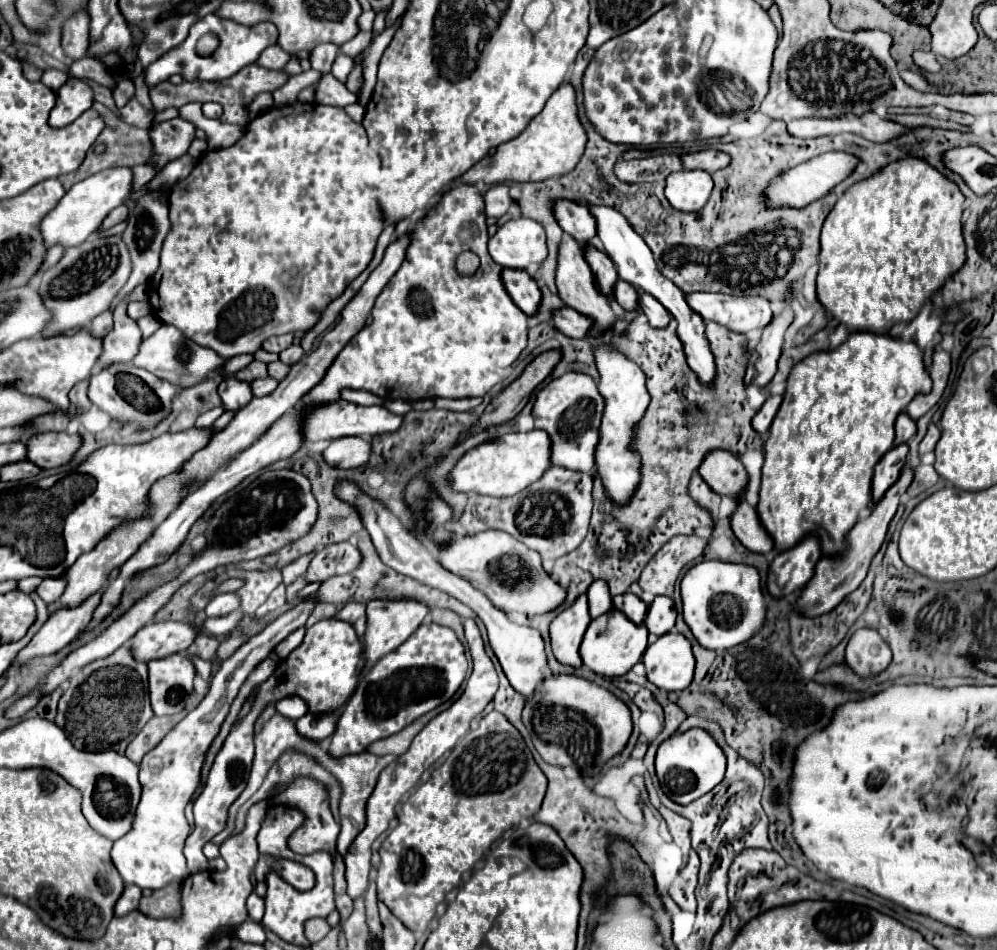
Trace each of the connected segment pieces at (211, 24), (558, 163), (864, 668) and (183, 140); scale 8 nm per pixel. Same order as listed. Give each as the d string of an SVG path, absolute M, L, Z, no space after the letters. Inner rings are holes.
M207 15L189 29L189 35L183 43L169 49L163 57L159 57L157 61L153 61L149 65L147 85L153 87L161 81L167 81L167 77L175 75L175 73L181 75L185 81L223 81L223 79L229 79L231 75L235 75L245 65L255 63L259 59L259 55L263 53L263 49L275 45L275 43L277 43L277 27L273 23L257 23L253 27L245 27L245 25L237 25L235 21L219 19L217 15ZM205 33L215 33L219 37L219 47L211 55L201 57L201 55L197 55L195 45L199 41L199 37Z
M569 83L561 85L545 103L543 111L527 125L527 129L517 135L515 139L501 143L497 147L495 155L489 155L485 159L481 159L473 169L469 169L465 175L461 175L455 183L449 185L449 189L453 185L477 185L479 181L487 183L487 185L495 185L495 183L503 183L503 181L517 181L517 183L527 183L527 181L545 181L549 177L559 177L569 173L571 169L575 169L577 161L581 159L581 153L585 151L585 131L577 119L577 105L575 105L575 91Z
M859 629L849 639L845 661L859 677L875 677L889 667L891 649L875 629Z
M175 117L171 121L153 123L151 125L151 145L153 153L149 157L149 165L159 173L169 161L179 159L187 153L191 141L195 139L195 125L185 121L183 117Z

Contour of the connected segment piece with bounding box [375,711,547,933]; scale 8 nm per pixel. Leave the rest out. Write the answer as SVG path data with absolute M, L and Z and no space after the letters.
M491 711L489 715L485 715L485 717L481 719L479 729L469 731L465 737L461 737L459 743L455 745L455 749L453 749L453 751L449 753L449 757L445 759L445 763L443 763L439 769L435 769L435 771L431 773L431 777L403 803L403 809L401 809L401 815L399 815L399 825L387 835L387 839L381 843L381 849L379 849L381 863L379 863L379 867L377 867L377 877L375 877L375 883L377 883L377 899L383 901L383 903L389 907L389 911L391 911L397 919L401 919L401 921L405 923L407 929L411 929L411 931L415 931L415 933L423 933L423 931L427 929L429 921L435 917L437 905L443 903L445 895L459 885L461 875L463 875L465 871L473 869L473 865L489 851L489 847L491 847L505 831L517 827L523 817L533 817L533 815L537 813L537 809L541 807L541 801L543 801L543 797L545 797L545 789L547 789L547 777L545 777L543 771L537 767L537 763L535 763L531 751L527 749L527 745L525 745L521 733L507 721L505 715L501 715L501 713L497 713L497 711Z

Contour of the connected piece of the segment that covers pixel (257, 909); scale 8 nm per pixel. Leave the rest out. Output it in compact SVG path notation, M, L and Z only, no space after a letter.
M257 893L249 895L249 899L247 899L247 911L249 919L253 919L253 921L261 921L263 919L265 903L263 903L263 899Z

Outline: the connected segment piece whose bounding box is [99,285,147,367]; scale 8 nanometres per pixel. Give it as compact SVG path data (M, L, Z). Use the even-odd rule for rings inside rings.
M137 285L125 301L121 301L115 307L115 325L107 333L103 341L103 353L99 357L99 367L111 365L111 363L131 363L133 357L139 353L139 345L143 341L141 329L133 319L127 317L127 305L131 301L147 301L147 291L145 285Z

